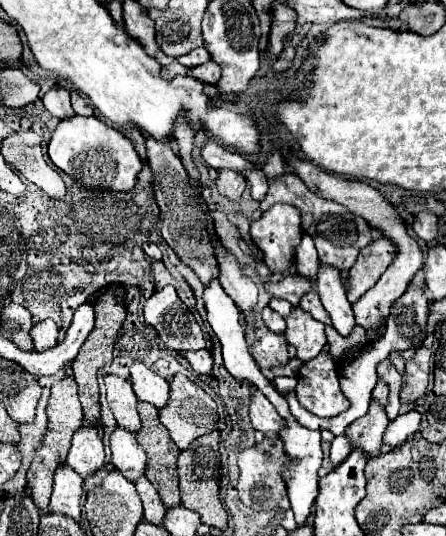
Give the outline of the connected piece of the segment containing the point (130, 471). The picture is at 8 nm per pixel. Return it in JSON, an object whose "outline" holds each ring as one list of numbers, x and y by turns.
{"outline":[[117,426,117,428,111,432,109,448,111,448,111,462,113,462,113,466,115,466,127,480,133,482,133,480,139,478,141,474,145,474,147,458,145,458,143,448,137,444,133,432]]}

